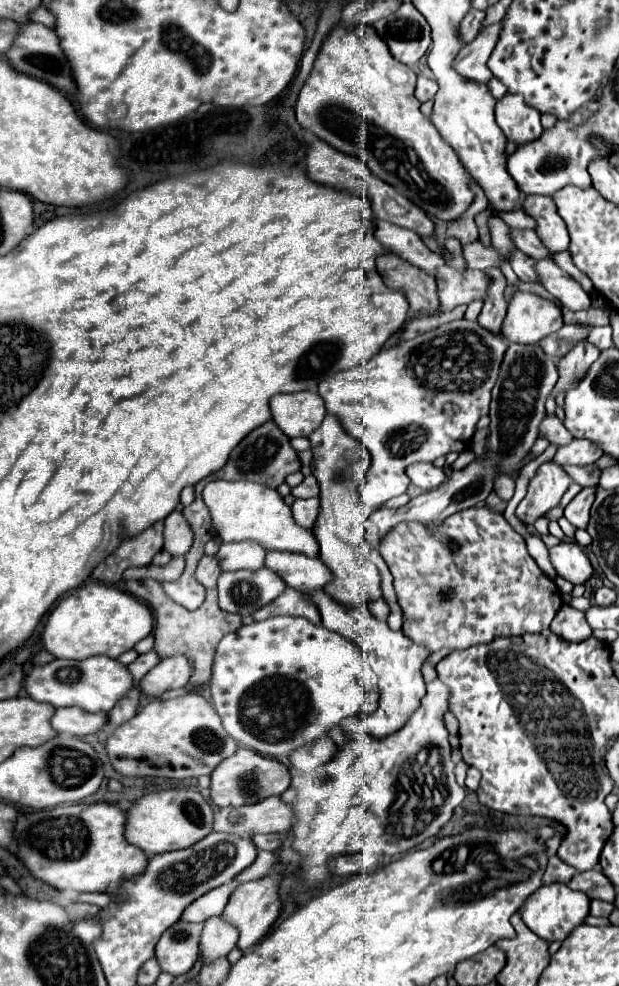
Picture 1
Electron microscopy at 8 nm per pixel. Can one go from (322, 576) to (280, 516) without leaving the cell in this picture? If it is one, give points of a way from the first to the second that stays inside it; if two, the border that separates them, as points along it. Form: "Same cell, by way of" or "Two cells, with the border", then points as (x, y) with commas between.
Two cells, with the border (268, 551), (294, 552), (299, 554), (305, 554), (305, 556), (318, 557)

